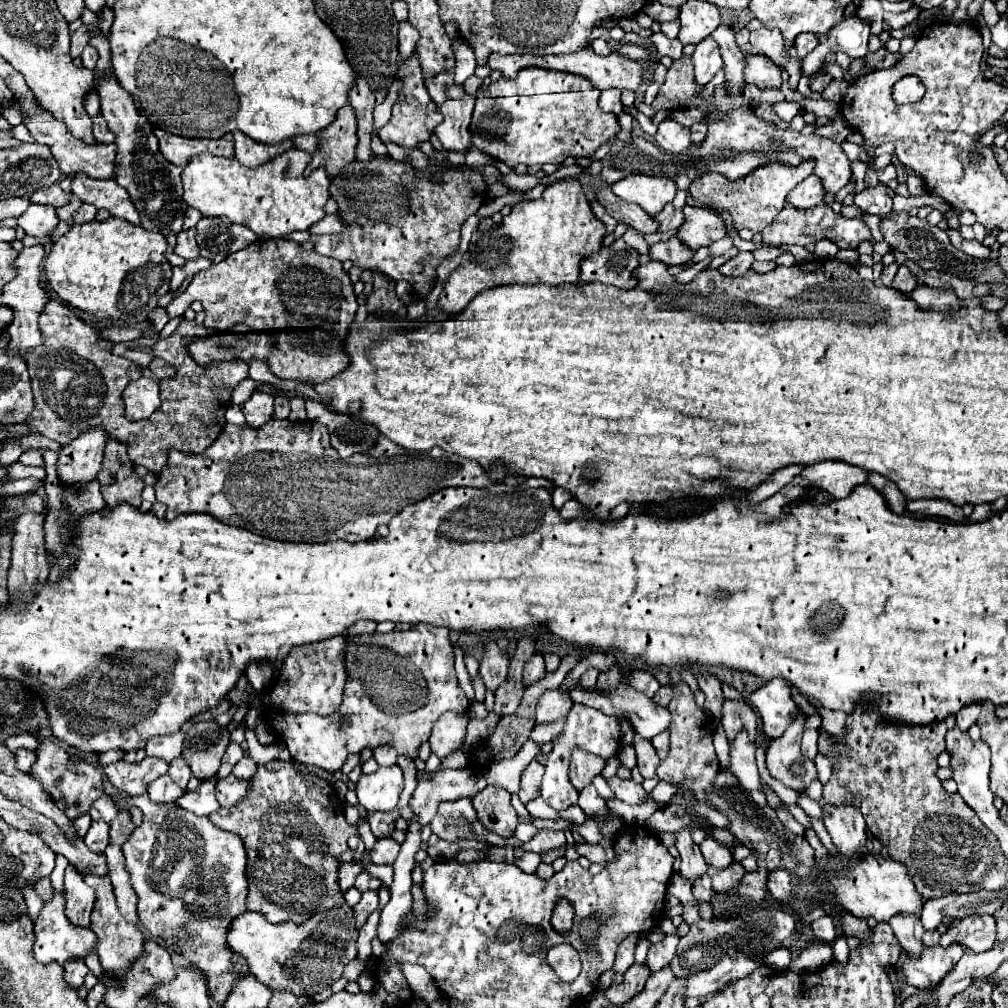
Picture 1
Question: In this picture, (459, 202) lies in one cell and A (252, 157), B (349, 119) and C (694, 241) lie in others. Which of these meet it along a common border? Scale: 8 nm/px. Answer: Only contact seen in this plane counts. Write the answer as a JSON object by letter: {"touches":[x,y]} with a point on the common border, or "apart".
{"A":"apart","B":{"touches":[343,168]},"C":"apart"}

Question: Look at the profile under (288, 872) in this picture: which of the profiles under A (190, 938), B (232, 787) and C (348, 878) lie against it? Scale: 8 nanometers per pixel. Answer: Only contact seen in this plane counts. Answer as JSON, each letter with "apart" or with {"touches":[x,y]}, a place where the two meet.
{"A":{"touches":[245,853]},"B":{"touches":[238,801]},"C":{"touches":[338,879]}}

